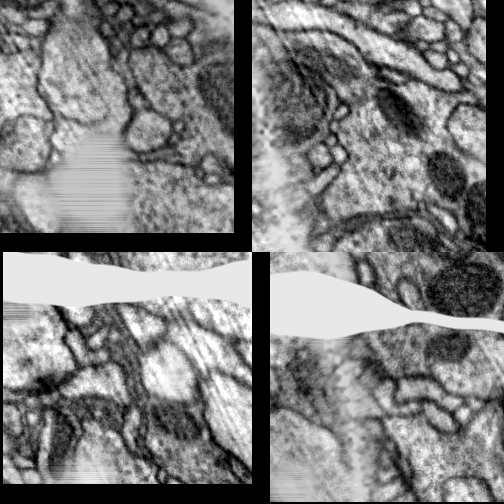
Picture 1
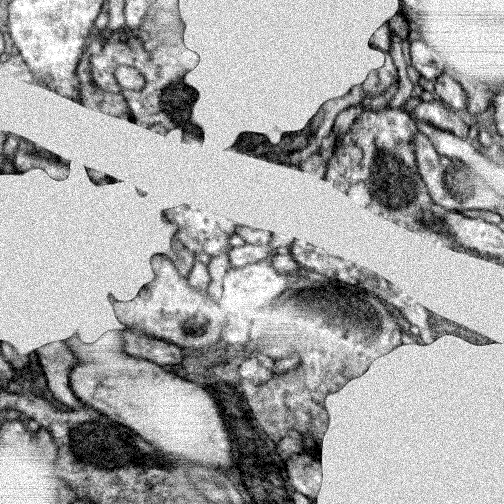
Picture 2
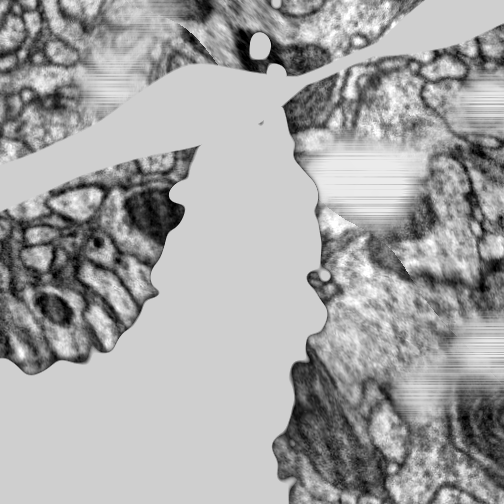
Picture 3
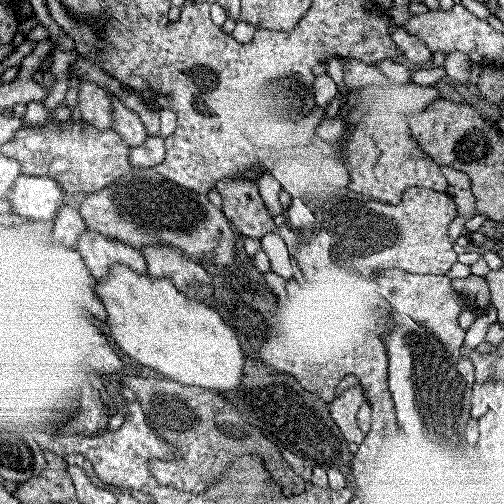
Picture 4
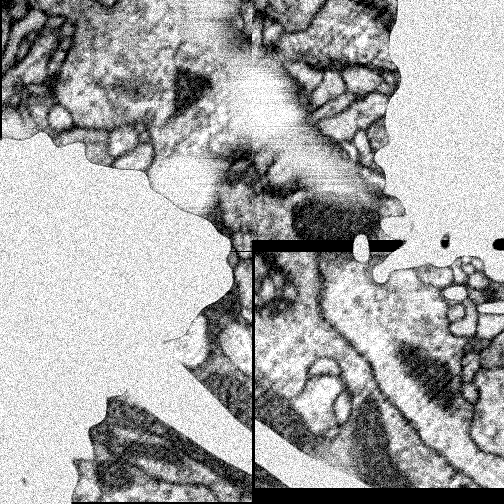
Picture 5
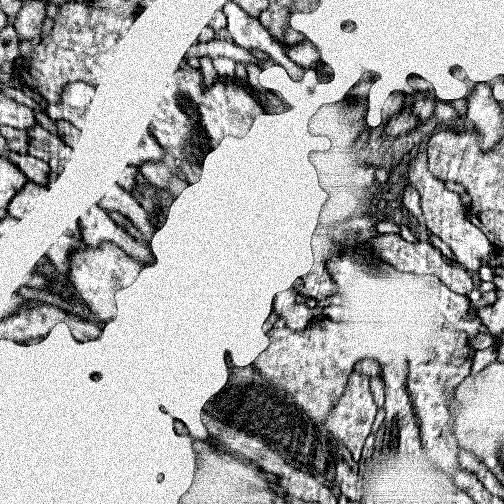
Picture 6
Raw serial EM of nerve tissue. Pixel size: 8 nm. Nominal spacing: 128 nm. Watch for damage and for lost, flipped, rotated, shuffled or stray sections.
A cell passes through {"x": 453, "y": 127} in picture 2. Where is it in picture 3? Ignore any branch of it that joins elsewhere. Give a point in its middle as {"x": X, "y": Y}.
{"x": 444, "y": 67}

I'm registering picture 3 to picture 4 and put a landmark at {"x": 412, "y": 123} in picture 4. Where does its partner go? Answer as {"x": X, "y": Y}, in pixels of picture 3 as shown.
{"x": 426, "y": 98}

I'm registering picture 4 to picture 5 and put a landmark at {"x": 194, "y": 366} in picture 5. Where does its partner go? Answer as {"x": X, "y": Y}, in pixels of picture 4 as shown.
{"x": 218, "y": 378}

